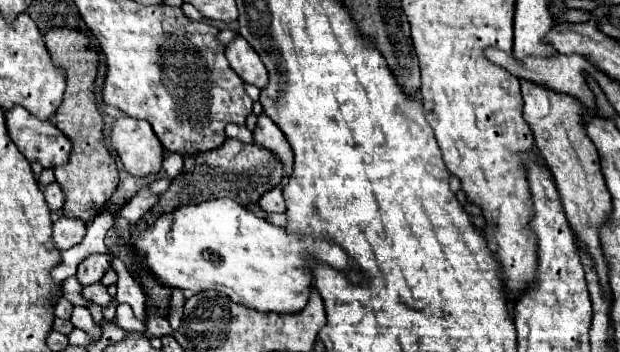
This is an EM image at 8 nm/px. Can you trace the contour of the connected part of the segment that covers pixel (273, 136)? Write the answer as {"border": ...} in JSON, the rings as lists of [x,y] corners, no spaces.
{"border":[[[264,113],[258,115],[258,123],[254,129],[254,141],[258,145],[264,145],[266,149],[272,149],[280,157],[280,161],[284,163],[288,173],[292,171],[292,147],[290,147],[288,139],[284,137],[284,133],[280,131],[280,127],[276,123],[272,123]]]}

